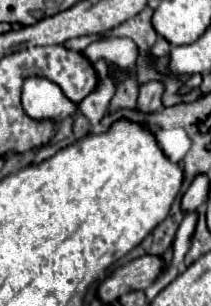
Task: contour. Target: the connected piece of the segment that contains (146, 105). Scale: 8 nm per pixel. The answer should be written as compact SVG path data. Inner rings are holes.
M146 83L140 87L140 95L138 95L138 103L136 103L136 109L142 111L142 113L156 113L158 109L162 109L162 83Z

